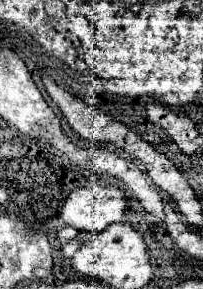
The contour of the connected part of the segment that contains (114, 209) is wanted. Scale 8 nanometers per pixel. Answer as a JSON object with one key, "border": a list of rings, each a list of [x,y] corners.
{"border":[[[91,187],[71,191],[63,205],[63,221],[79,231],[103,231],[107,225],[121,221],[123,203],[111,203],[111,197],[91,197]]]}

